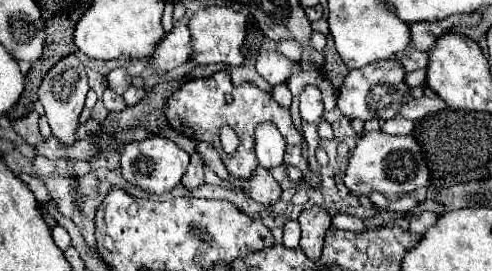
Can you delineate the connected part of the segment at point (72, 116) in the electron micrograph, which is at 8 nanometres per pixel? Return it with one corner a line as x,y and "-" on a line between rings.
70,54
66,58
62,58
60,62
54,64
54,68
50,68
50,72
44,76
40,88
38,88
38,100
42,102
44,110
46,110
46,118
48,124
52,128
52,134
64,144
70,146
74,142
74,132
78,126
78,116
84,108
84,100
88,94
90,86
88,86
88,76
84,70
84,64
80,62
80,58
76,54

